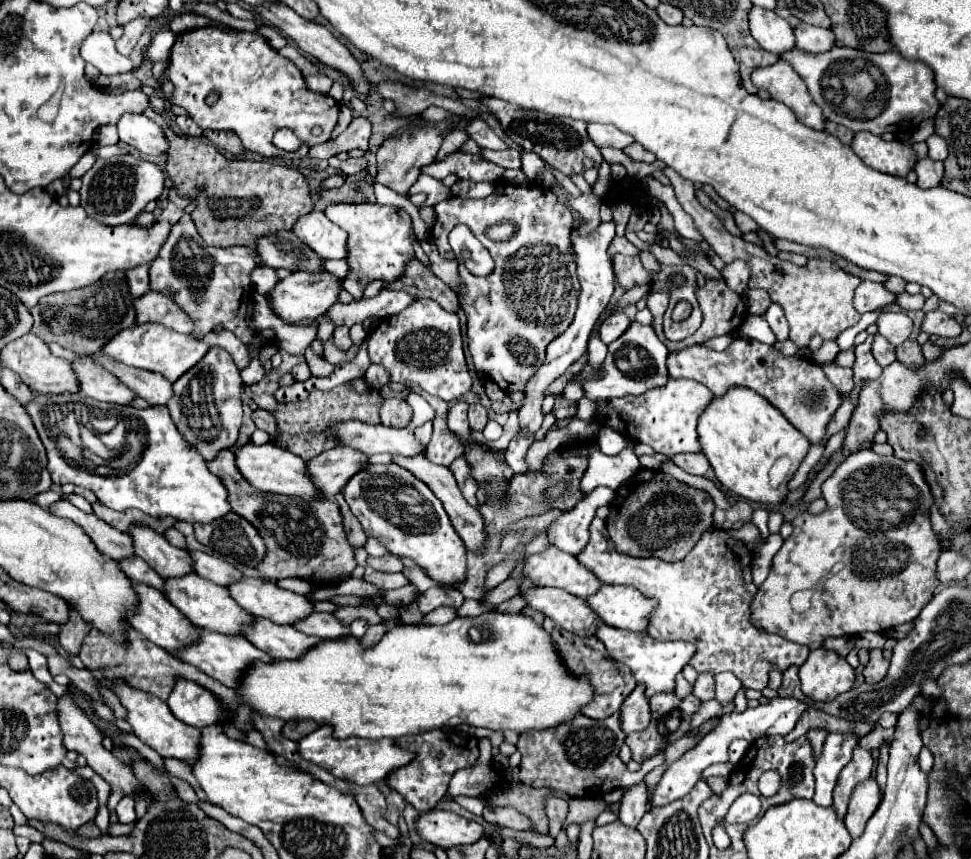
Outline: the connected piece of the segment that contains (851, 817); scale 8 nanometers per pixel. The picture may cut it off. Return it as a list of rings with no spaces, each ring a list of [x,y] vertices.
[[[867,778],[855,786],[845,814],[845,826],[853,838],[859,838],[863,834],[863,828],[877,810],[879,802],[881,802],[881,792],[875,778]]]

